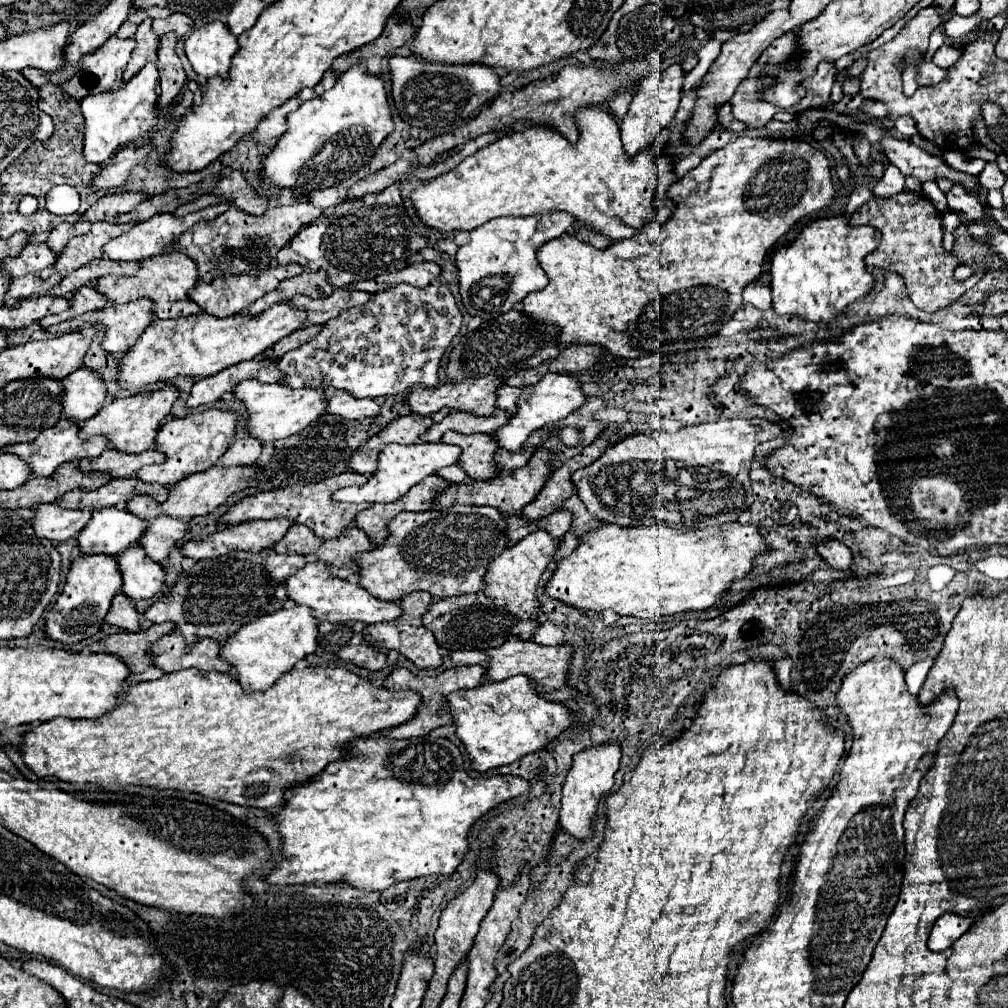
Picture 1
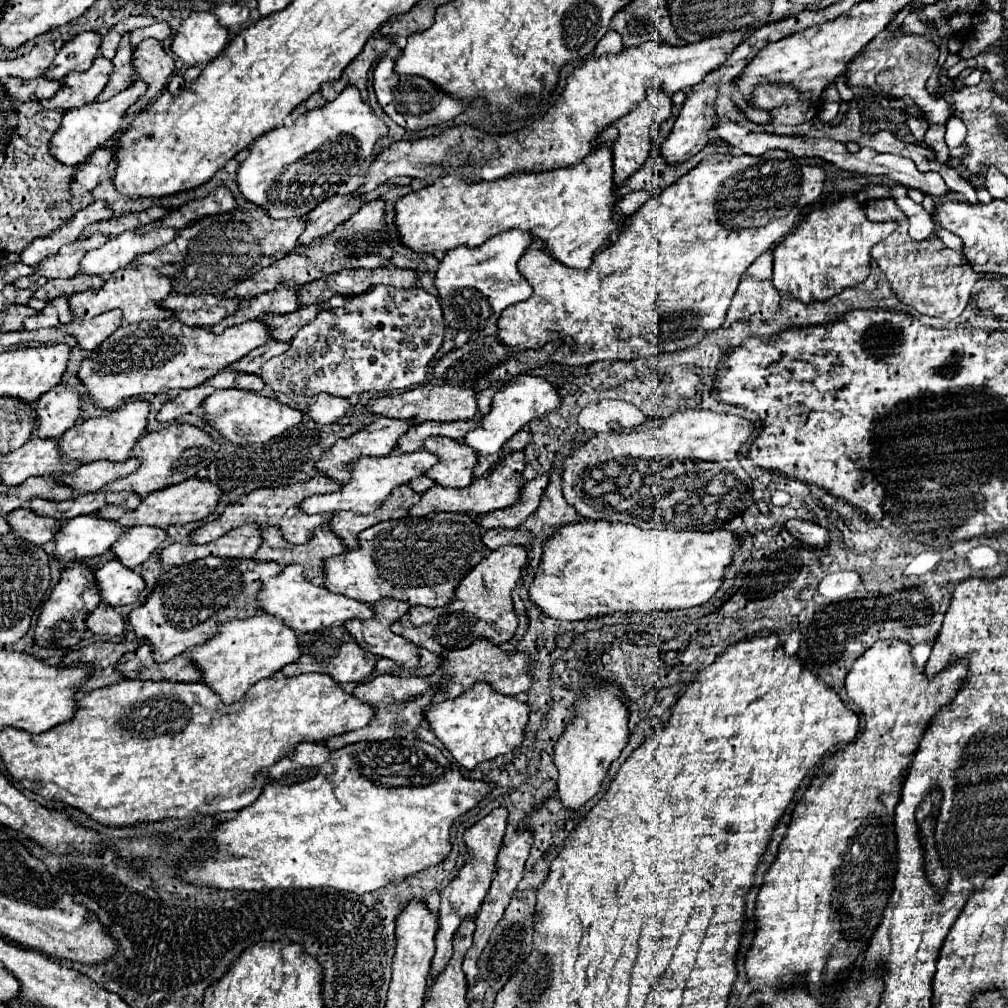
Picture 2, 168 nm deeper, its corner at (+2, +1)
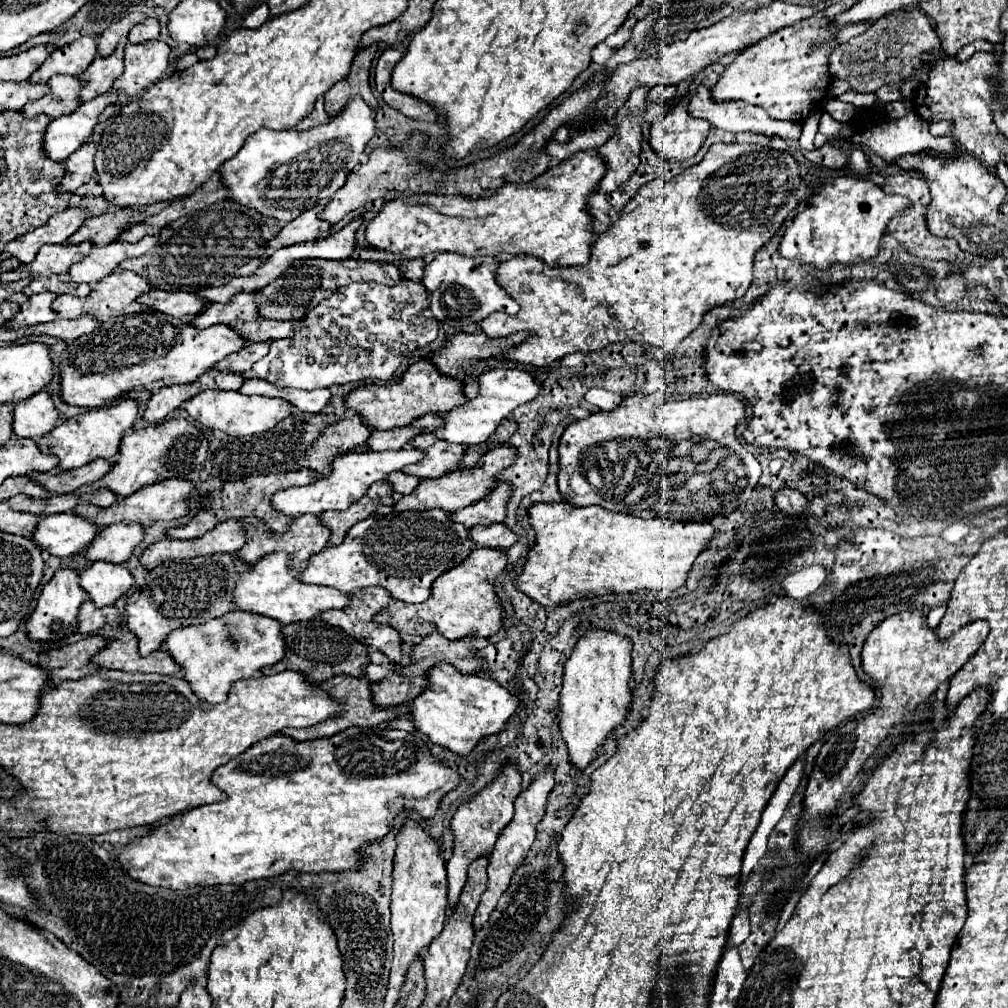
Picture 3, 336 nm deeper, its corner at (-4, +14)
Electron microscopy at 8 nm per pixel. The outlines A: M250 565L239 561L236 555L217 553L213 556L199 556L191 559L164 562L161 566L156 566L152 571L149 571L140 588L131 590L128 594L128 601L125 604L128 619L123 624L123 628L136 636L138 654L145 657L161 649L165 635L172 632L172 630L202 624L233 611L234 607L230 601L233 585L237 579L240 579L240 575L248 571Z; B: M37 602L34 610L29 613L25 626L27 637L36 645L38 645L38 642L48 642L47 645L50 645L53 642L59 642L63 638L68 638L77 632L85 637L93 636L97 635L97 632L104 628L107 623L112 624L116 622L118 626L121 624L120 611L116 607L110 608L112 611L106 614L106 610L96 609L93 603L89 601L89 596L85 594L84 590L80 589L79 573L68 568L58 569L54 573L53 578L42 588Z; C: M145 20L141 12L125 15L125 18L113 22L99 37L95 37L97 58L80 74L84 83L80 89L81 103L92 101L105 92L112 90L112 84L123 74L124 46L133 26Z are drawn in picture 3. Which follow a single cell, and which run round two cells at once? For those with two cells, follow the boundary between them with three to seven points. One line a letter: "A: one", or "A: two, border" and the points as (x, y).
A: one
B: two, border (88, 601), (86, 600), (77, 609), (75, 618), (77, 631)
C: two, border (126, 39), (124, 38), (108, 55), (97, 56)

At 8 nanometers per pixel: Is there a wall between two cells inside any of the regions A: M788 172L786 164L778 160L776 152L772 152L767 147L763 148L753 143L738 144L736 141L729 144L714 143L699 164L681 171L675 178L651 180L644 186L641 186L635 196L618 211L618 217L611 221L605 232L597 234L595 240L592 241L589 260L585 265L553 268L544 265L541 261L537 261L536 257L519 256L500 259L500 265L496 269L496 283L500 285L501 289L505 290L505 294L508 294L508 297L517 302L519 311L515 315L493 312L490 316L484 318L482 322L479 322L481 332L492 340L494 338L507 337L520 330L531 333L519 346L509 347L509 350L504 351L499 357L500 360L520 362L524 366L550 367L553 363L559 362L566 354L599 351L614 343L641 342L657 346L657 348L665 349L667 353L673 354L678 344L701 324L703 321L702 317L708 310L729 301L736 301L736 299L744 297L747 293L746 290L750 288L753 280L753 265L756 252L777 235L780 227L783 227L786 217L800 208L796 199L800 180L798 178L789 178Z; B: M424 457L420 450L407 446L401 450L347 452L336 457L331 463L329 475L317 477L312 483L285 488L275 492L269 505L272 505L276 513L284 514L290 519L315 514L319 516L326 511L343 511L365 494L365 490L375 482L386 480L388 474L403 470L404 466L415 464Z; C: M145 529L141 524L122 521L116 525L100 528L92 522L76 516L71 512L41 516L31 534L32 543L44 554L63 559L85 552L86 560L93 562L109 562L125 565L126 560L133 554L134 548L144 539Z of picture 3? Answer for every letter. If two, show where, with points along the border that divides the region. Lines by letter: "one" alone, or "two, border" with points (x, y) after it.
A: one
B: one
C: two, border (100, 528), (88, 543), (85, 551)

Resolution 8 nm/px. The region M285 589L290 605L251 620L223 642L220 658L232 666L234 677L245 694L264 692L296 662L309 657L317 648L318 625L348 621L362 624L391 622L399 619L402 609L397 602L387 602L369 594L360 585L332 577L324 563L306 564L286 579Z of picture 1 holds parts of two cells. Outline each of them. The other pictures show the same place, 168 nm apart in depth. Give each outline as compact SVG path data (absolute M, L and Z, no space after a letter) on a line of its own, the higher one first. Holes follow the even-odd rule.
M319 561L307 563L303 568L295 571L292 576L286 579L285 589L290 604L308 607L309 610L312 610L317 624L323 624L324 622L341 624L353 621L371 625L397 620L402 614L399 603L378 600L364 588L361 588L360 585L332 577L328 567Z
M290 604L244 624L223 642L219 655L232 666L234 677L245 694L264 692L280 676L293 670L296 662L316 651L318 625L312 610Z

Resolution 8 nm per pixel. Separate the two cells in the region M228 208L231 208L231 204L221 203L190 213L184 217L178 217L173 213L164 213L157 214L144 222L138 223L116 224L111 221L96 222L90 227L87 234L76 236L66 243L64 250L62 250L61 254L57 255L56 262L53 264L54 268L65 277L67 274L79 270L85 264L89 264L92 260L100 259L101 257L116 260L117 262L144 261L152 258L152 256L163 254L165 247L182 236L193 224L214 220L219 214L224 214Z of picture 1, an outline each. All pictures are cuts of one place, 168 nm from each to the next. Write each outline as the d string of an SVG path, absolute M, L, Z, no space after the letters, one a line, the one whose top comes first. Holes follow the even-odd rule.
M221 203L190 213L184 217L178 217L173 213L157 214L144 222L135 223L130 231L106 243L103 246L103 257L109 260L116 260L117 262L134 262L144 261L152 258L152 256L163 254L165 247L182 236L193 224L214 220L219 214L224 214L228 208L231 208L231 204Z
M111 221L96 222L90 227L87 234L76 236L57 255L54 268L64 277L75 270L79 270L92 260L103 257L103 246L106 243L128 232L134 227L135 222L116 224Z

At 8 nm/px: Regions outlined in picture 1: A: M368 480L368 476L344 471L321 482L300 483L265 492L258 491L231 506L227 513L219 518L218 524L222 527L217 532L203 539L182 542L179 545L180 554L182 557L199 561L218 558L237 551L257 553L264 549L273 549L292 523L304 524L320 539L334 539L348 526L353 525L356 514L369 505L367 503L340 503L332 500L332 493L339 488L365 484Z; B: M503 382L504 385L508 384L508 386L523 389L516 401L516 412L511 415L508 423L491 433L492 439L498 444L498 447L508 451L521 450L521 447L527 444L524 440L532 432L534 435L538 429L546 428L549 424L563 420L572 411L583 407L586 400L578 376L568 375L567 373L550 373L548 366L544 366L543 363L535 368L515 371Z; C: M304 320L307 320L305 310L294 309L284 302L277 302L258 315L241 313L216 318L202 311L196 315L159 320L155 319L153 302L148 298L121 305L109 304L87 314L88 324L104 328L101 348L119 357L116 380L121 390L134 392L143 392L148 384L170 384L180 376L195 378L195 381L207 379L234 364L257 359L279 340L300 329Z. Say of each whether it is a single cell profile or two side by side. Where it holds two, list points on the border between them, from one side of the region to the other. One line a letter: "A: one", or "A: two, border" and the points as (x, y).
A: two, border (293, 522), (286, 517), (275, 517), (271, 519), (253, 519), (222, 527)
B: two, border (549, 373), (547, 372), (536, 383), (522, 388)
C: two, border (154, 319), (133, 344), (123, 354), (118, 356)

